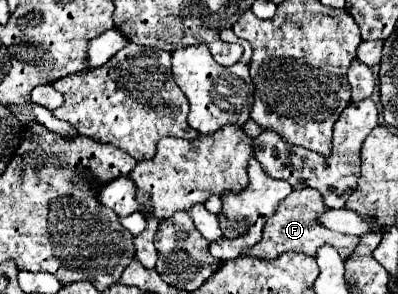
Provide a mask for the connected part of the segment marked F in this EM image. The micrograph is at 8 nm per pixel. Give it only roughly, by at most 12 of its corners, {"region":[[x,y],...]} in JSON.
{"region":[[314,188],[294,190],[266,222],[248,256],[316,256],[330,244],[346,260],[358,236],[332,234]]}

